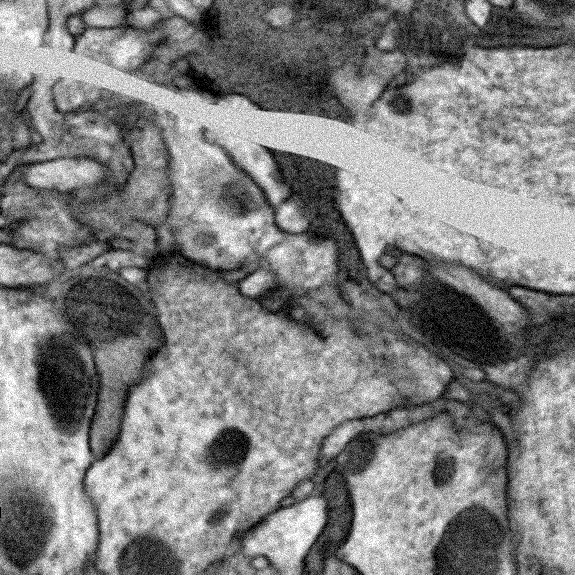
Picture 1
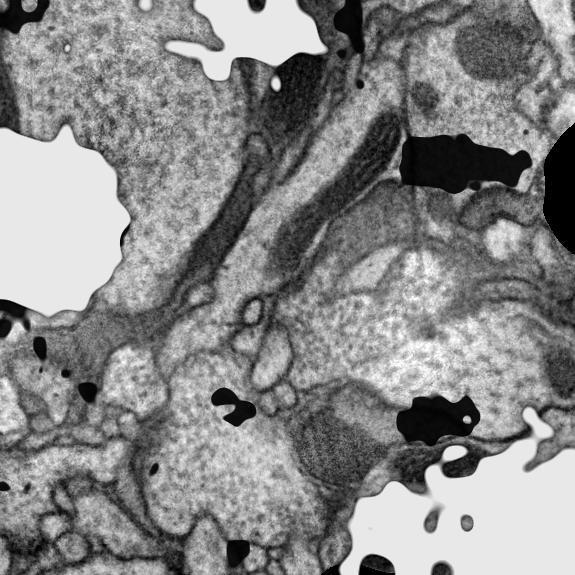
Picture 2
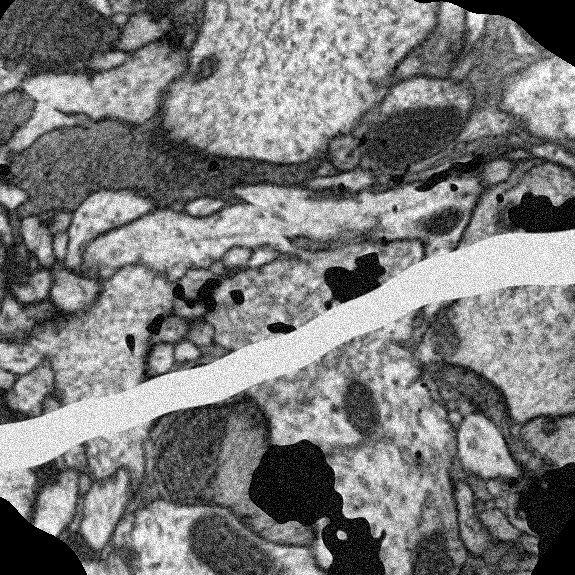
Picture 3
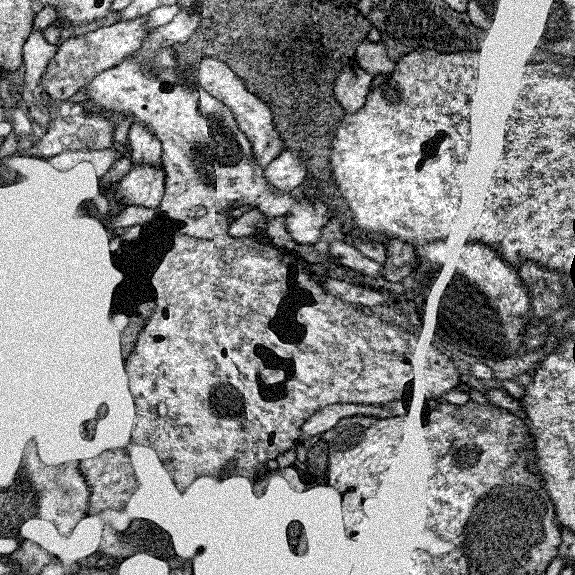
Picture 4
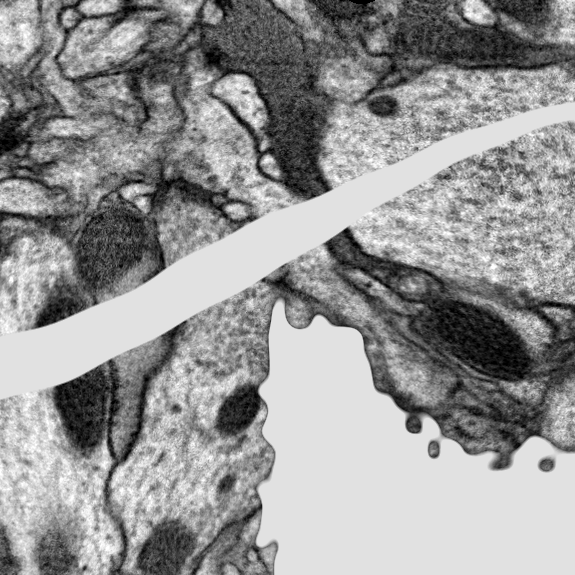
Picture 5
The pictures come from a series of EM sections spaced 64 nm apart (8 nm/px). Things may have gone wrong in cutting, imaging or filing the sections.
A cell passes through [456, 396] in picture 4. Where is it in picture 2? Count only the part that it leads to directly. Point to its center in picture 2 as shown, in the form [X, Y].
[394, 45]

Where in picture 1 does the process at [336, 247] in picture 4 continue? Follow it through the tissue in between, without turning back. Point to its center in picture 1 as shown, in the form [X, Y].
[382, 278]

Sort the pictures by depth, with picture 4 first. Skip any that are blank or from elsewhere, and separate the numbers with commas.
4, 1, 5, 3, 2

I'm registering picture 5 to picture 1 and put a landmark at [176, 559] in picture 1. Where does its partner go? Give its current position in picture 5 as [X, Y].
[192, 534]

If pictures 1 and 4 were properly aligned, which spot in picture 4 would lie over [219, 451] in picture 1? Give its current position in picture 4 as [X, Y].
[218, 407]

